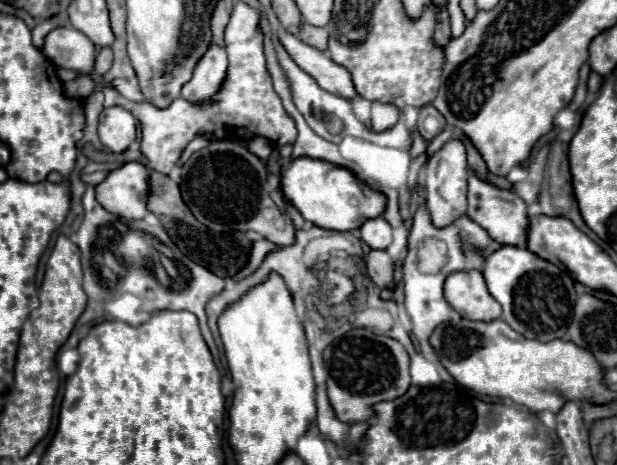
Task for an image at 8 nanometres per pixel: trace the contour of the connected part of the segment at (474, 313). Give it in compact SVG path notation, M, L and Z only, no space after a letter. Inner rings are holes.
M480 271L450 273L444 283L444 297L464 319L494 321L502 315L502 307L488 293Z

